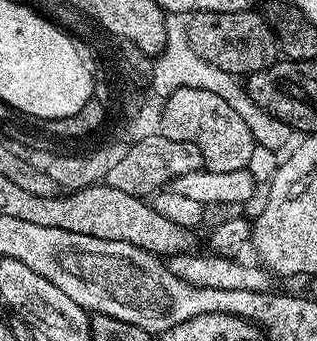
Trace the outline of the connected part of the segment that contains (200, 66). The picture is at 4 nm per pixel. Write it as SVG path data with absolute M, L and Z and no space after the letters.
M166 17L167 44L161 49L160 54L156 55L152 63L152 91L167 98L179 88L203 88L203 92L215 92L215 96L223 96L223 100L227 100L227 104L231 104L231 108L235 108L235 112L243 116L243 124L251 128L251 136L256 145L276 152L283 151L284 146L295 137L293 127L263 112L263 108L259 108L259 104L251 100L248 89L242 83L241 86L237 83L240 82L238 75L223 72L223 68L203 60L203 56L199 56L199 52L195 52L191 44L186 23L184 26L181 22L184 21L180 17Z

